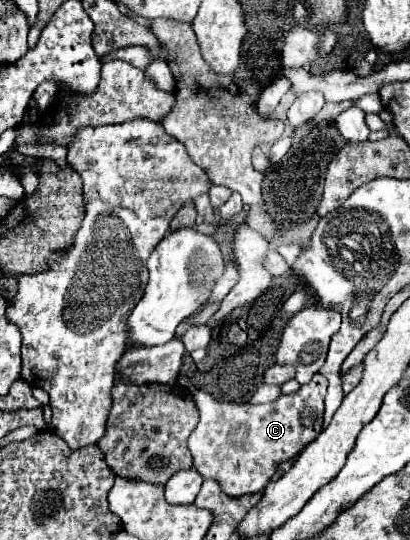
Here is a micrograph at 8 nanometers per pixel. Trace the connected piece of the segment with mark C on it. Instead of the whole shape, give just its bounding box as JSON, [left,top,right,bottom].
[188,374,326,498]

